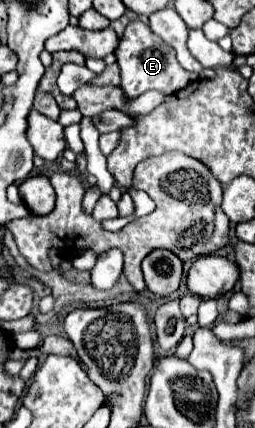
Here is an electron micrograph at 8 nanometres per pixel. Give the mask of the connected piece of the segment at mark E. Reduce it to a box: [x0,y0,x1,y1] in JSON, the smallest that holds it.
[116,21,198,99]

